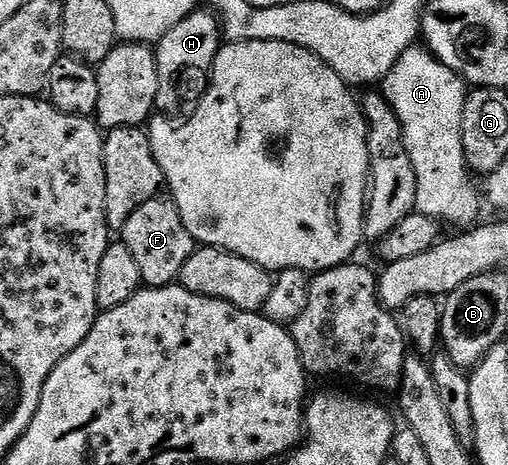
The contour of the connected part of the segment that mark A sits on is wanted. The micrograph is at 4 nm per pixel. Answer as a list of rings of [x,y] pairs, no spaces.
[[[409,48],[396,66],[381,81],[380,91],[392,106],[404,130],[404,146],[416,170],[415,209],[428,214],[443,225],[470,226],[478,216],[480,192],[474,189],[472,173],[466,167],[462,115],[468,95],[468,85],[461,76],[444,66],[429,48]]]

